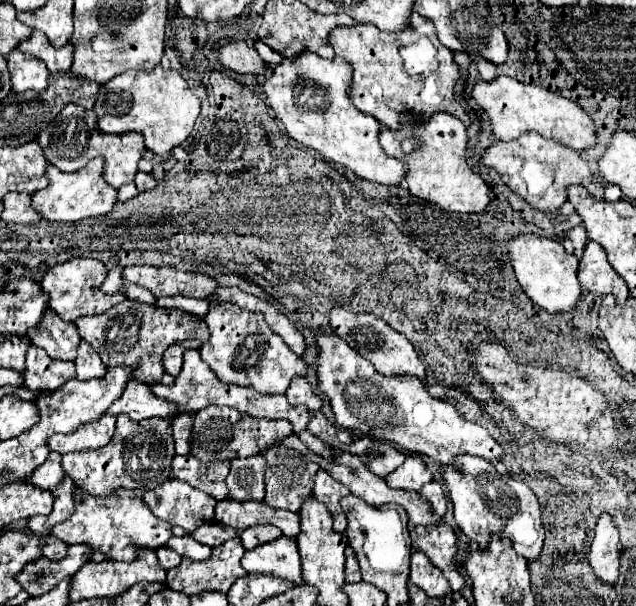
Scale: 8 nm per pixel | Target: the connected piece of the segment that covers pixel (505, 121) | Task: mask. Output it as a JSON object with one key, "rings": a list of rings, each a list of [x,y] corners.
{"rings":[[[496,77],[492,83],[476,83],[472,91],[474,101],[490,115],[494,135],[500,141],[514,141],[526,131],[536,131],[546,139],[560,141],[576,151],[584,151],[596,145],[596,127],[588,113],[578,103],[552,93],[538,85],[528,85],[512,77]]]}

